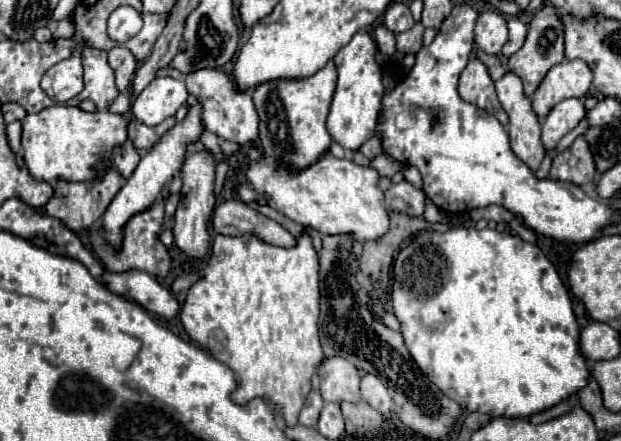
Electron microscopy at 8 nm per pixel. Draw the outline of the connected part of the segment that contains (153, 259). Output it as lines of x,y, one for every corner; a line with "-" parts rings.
158,198
156,204
148,212
142,212
140,216
134,216
128,222
128,228
124,230
126,236
124,236
124,242
122,242
122,248
120,250
114,250
112,246
106,244
102,230
92,230
92,240
90,242
92,242
94,252
106,264
108,272
118,274
118,272
128,272
128,270
142,270
142,272
146,272
150,276
164,278
170,272
172,258
170,258
168,248
158,240
158,236
162,232
162,224
164,224
164,200

